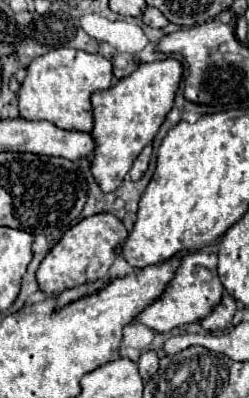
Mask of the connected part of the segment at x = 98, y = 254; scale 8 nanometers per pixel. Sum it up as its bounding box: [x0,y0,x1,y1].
[36,213,128,295]

